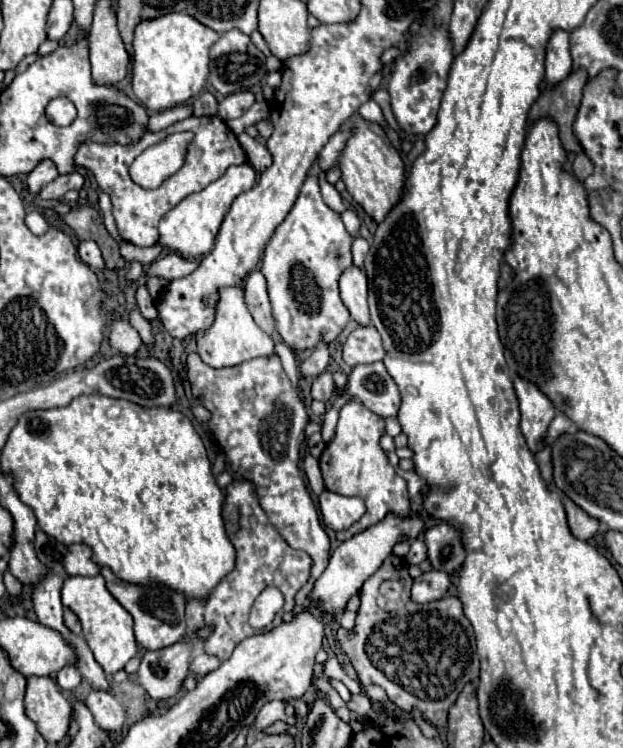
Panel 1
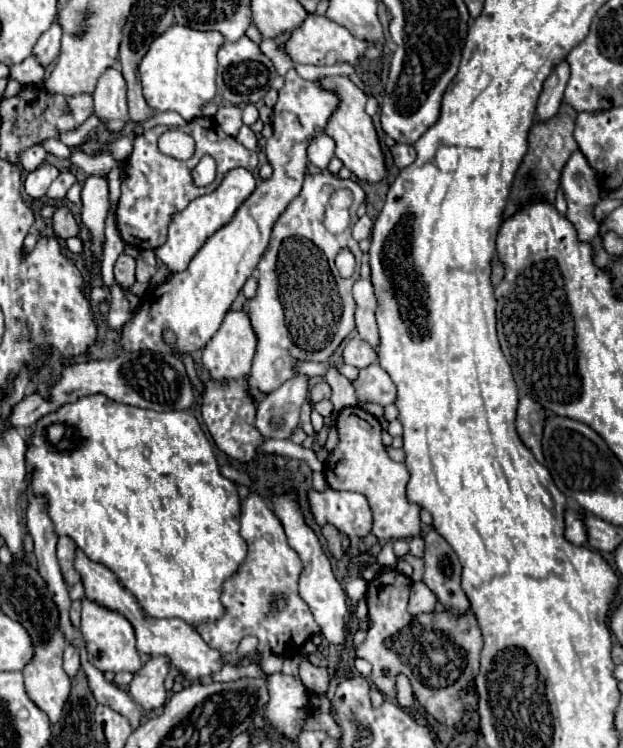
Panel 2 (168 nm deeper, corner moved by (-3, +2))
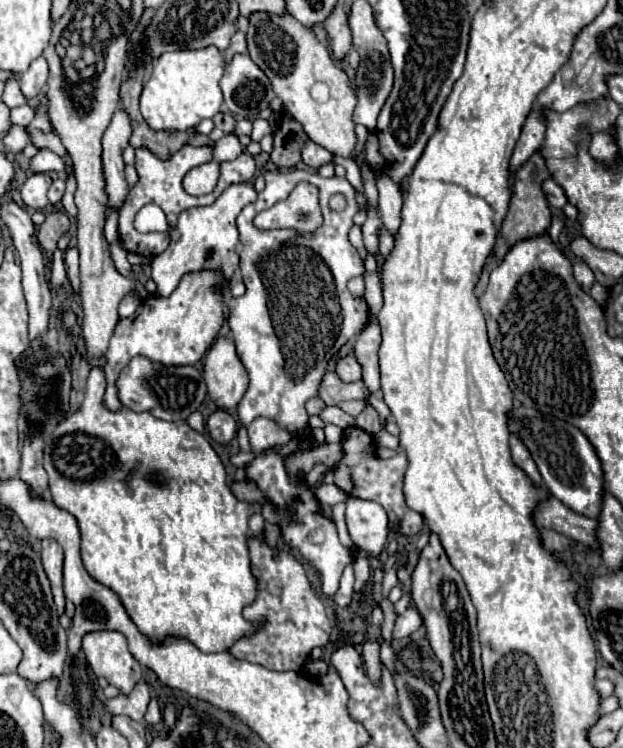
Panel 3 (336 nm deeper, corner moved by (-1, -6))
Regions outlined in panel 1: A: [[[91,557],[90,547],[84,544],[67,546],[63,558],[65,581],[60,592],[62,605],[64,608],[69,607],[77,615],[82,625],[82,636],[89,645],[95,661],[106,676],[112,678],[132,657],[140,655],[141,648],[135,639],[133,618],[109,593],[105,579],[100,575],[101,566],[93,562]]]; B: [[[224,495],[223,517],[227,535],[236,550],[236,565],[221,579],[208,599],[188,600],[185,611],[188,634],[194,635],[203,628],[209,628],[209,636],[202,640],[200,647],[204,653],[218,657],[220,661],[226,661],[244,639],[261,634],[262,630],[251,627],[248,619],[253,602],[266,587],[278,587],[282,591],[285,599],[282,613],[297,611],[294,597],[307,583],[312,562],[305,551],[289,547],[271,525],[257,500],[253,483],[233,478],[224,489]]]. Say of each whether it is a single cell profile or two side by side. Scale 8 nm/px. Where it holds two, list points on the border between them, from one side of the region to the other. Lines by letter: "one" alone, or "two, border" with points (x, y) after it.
A: two, border (99, 574), (82, 575), (65, 575)
B: one

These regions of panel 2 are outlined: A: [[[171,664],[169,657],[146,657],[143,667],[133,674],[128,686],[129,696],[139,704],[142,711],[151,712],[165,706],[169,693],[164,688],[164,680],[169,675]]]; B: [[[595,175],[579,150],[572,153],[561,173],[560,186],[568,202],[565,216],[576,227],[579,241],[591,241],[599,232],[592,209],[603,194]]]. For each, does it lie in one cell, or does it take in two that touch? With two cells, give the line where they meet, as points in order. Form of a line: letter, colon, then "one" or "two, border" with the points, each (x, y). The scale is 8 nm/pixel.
A: one
B: one

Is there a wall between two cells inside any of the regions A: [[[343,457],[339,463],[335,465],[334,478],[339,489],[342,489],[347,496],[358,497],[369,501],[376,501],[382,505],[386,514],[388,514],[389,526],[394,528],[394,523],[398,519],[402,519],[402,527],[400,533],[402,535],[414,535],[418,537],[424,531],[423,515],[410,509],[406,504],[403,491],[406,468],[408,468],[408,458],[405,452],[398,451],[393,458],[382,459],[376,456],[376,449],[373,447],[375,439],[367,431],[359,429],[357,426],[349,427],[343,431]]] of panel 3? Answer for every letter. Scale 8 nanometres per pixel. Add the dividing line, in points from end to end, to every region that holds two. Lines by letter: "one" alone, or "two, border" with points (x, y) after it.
A: one

